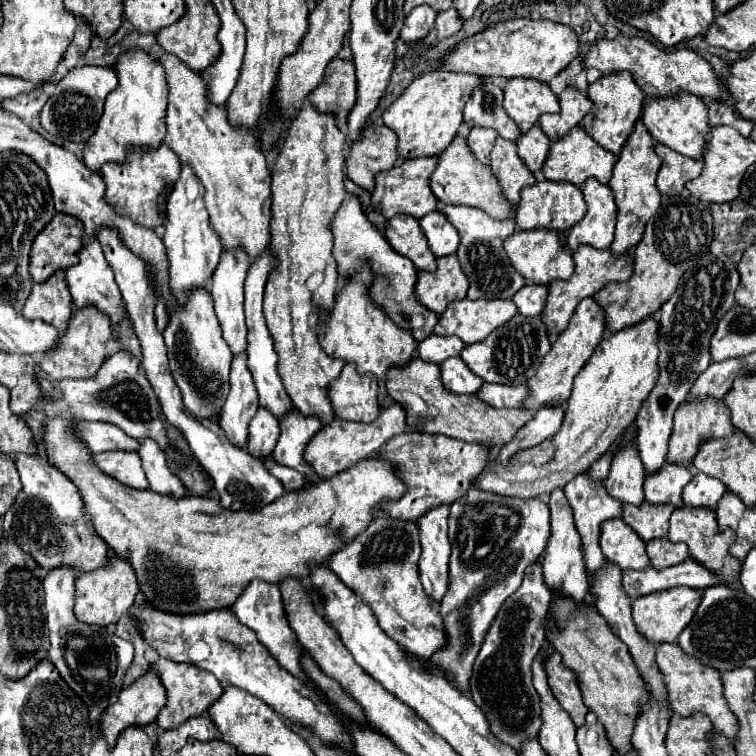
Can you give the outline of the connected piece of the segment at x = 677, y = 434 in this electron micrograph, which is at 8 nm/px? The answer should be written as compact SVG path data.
M705 400L705 404L689 404L683 402L673 418L673 434L669 442L669 452L667 452L667 462L673 464L687 464L693 460L697 454L697 446L705 440L711 438L725 438L735 432L731 420L729 420L729 408L725 404L717 404L717 400Z

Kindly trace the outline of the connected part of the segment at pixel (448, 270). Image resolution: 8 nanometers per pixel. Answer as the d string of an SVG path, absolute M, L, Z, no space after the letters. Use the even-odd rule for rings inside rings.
M451 254L437 258L435 272L419 272L415 296L425 308L441 314L451 300L463 300L467 296L467 288L469 282L459 266L459 260Z

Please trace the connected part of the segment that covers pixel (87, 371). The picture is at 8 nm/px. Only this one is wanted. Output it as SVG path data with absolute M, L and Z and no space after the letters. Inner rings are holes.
M89 306L85 310L75 310L73 318L69 320L67 332L61 336L61 344L57 350L49 352L47 358L41 362L41 370L51 376L53 380L63 378L89 378L97 374L97 368L105 362L107 342L111 338L111 322L103 312Z

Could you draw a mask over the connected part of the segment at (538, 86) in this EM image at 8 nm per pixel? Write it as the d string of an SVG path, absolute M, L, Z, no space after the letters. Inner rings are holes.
M511 78L505 86L505 112L519 126L521 132L527 132L541 114L557 112L559 100L545 82L529 78Z

